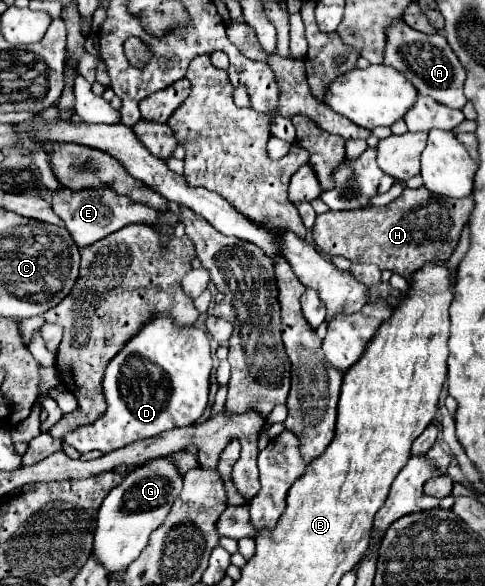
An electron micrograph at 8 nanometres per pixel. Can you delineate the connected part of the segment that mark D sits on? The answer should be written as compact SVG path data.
M158 315L110 361L104 377L106 413L96 423L66 435L66 441L80 453L94 449L110 453L168 429L192 425L208 405L210 371L212 355L208 335L198 327L178 327L172 317Z

